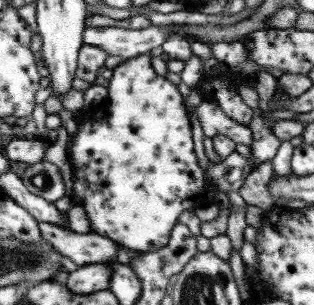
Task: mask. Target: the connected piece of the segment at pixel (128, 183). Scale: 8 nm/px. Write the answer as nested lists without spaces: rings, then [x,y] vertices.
[[[150,53],[140,55],[139,57],[131,58],[128,61],[120,64],[116,69],[113,69],[109,74],[109,99],[112,101],[112,114],[110,117],[110,125],[108,129],[83,129],[80,126],[78,135],[74,136],[74,146],[72,152],[70,152],[69,159],[72,162],[75,171],[75,197],[77,204],[82,205],[87,212],[87,217],[92,222],[92,230],[104,237],[110,237],[118,243],[121,243],[123,247],[130,250],[142,250],[142,251],[156,251],[162,249],[166,244],[170,243],[171,232],[174,231],[174,227],[177,224],[178,217],[192,209],[192,207],[206,207],[206,205],[212,205],[216,202],[216,195],[219,193],[219,189],[210,184],[207,179],[205,168],[202,169],[198,164],[198,157],[194,152],[194,142],[192,141],[192,131],[190,131],[190,119],[188,119],[188,113],[184,109],[184,101],[182,101],[182,95],[178,93],[176,85],[170,83],[168,79],[160,77],[154,73],[154,69],[150,67]]]

